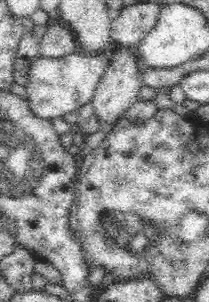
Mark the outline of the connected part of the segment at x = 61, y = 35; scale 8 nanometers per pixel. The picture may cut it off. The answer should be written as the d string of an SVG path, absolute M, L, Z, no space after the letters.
M58 23L50 25L40 43L39 53L41 56L62 58L76 52L80 52L80 44L77 38L74 38L71 27L65 27Z

